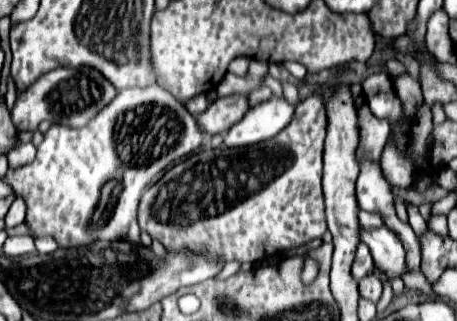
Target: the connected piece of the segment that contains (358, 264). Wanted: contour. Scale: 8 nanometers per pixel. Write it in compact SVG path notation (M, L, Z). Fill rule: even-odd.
M359 246L357 250L357 256L355 256L355 262L353 262L353 276L357 280L373 274L373 258L371 258L371 252L367 246Z

